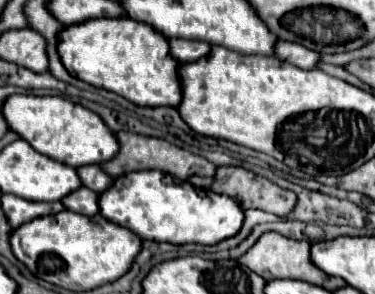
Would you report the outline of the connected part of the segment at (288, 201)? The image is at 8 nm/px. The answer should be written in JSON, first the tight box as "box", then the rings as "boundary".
{"box":[210,166,296,216],"boundary":[[[220,166],[210,182],[210,190],[236,198],[242,208],[258,208],[278,216],[288,216],[296,204],[292,190],[284,190],[240,166]]]}

